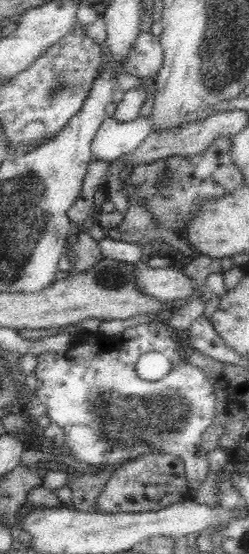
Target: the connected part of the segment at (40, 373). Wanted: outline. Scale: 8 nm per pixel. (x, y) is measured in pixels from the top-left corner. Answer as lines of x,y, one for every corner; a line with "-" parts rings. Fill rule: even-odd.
148,322
148,324
138,324
134,328
126,328
123,332
112,334
112,336
106,336
106,334
101,334
99,331
82,333
80,336
70,345
70,347
65,351
58,352
44,352
37,356
37,364
35,367
36,372
36,389
35,389
35,401
40,402
46,406
46,413
50,417
52,423
57,424
62,428
65,436
65,449
68,450
68,454
75,460
81,462
81,464
87,466
119,466
128,462
128,460
134,460
136,456
142,456
142,454
148,454
148,452
166,452
167,454
173,454
175,458
181,460
185,464
186,478
187,480
187,490
189,491
190,497
192,497
196,490
200,488
204,478
208,476
210,472
210,467
208,467
208,455
206,453
200,453
200,444
202,444
202,434
206,429
213,424
212,420
214,414
216,414
215,404
216,395
212,383
207,379
204,371
200,368
190,365
188,361
182,360
182,354
180,354
180,348
178,348
177,343
172,338
172,328
165,324
165,322
-
145,352
161,352
168,358
171,364
171,369
164,378
154,382
148,382
147,380
142,380
137,375
136,363
138,358
142,356

